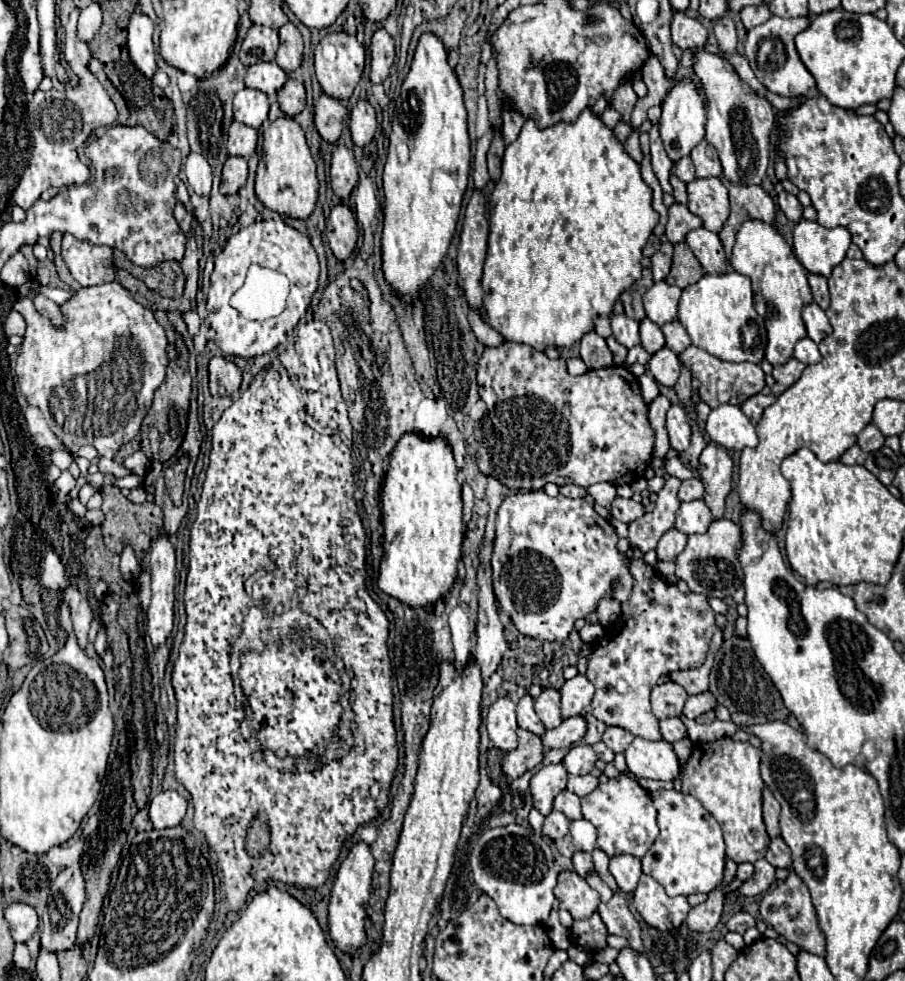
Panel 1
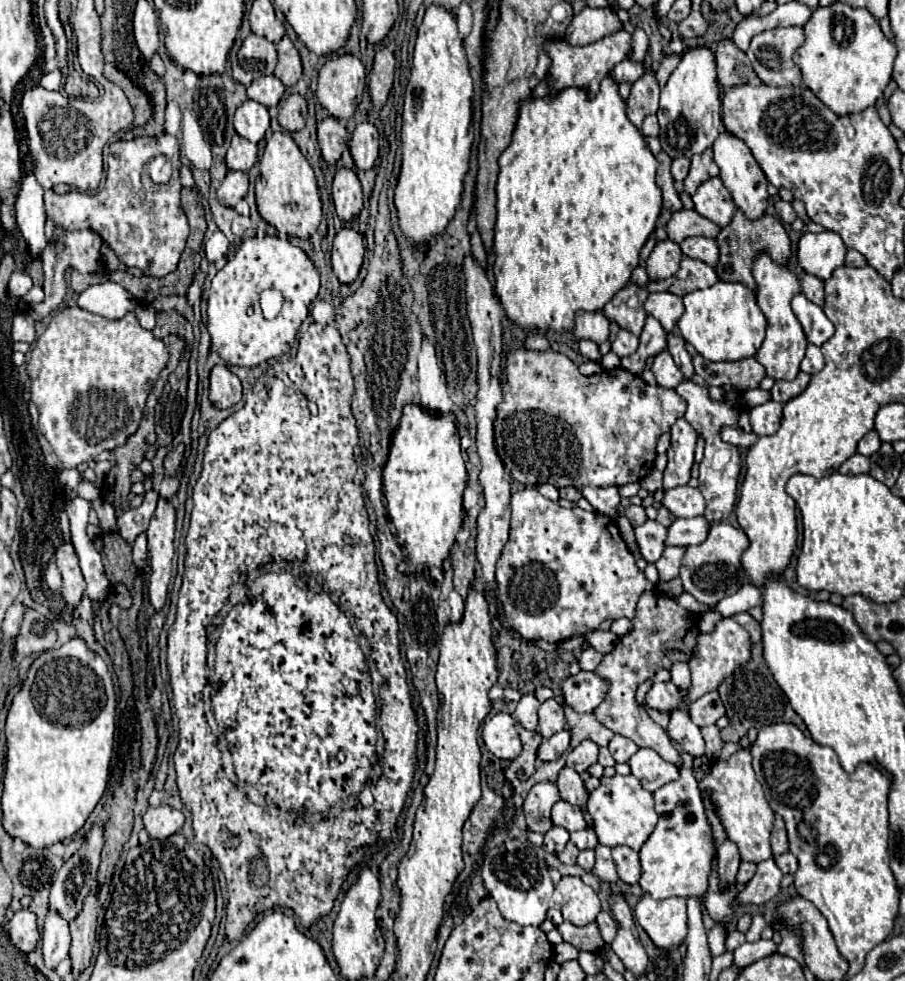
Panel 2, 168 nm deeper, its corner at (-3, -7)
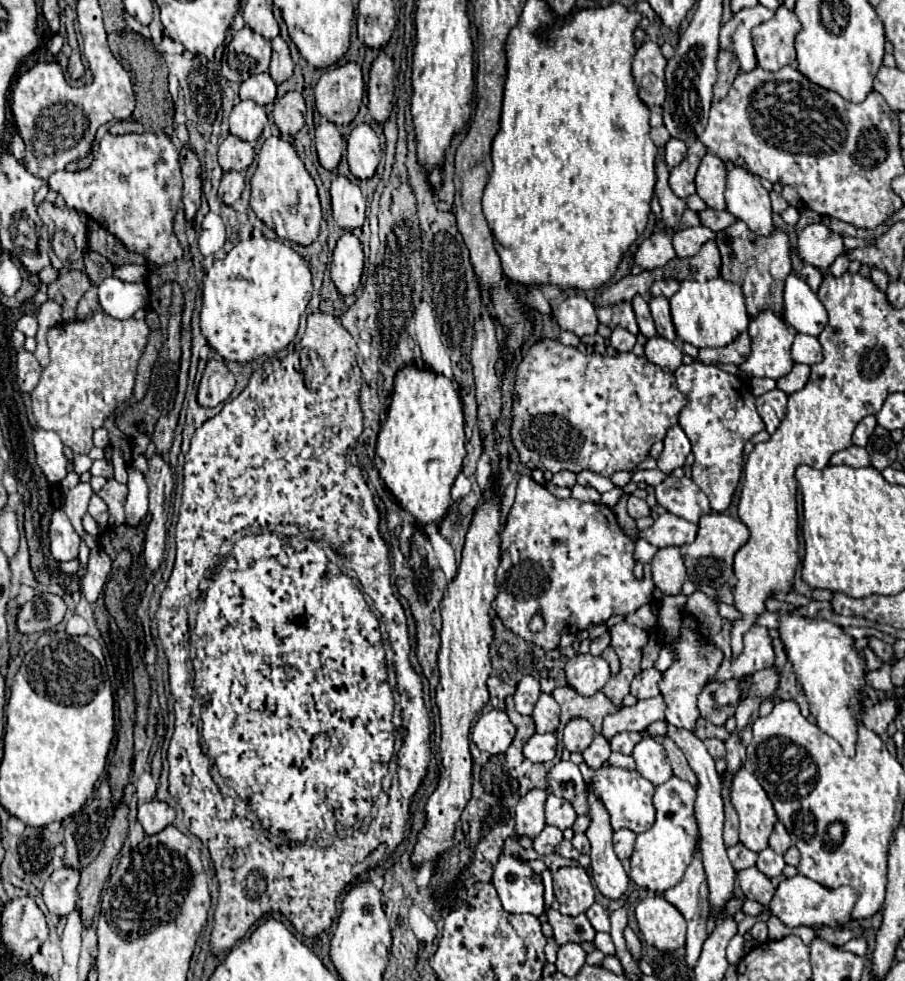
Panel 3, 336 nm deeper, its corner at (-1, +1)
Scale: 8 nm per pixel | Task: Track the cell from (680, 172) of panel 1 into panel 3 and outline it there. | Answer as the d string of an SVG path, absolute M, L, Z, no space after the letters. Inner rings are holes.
M671 139L665 145L665 163L669 165L669 169L673 169L675 165L679 165L679 161L683 161L683 157L687 155L687 145L679 139Z

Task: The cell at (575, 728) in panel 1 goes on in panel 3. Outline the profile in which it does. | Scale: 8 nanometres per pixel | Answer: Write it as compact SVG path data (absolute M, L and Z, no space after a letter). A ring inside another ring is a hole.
M535 733L523 747L523 755L533 763L545 763L555 757L557 737L555 733Z

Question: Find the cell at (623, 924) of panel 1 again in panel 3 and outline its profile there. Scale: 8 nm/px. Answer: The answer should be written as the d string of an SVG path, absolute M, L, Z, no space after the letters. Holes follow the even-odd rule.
M593 903L589 909L587 909L587 919L591 921L593 929L595 931L603 931L603 933L609 933L609 913L605 911L603 905L599 903Z

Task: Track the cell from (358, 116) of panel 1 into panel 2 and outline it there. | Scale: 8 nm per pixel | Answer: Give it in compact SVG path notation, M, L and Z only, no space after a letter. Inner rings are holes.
M361 123L355 127L353 137L349 141L351 157L357 169L371 169L379 159L379 133L371 123Z

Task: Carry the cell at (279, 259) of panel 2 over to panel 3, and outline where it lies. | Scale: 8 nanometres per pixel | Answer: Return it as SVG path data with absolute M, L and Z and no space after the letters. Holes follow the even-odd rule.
M253 235L247 241L239 241L225 259L215 261L203 279L203 307L201 307L201 333L207 343L225 359L247 363L267 353L285 349L297 335L299 317L311 301L311 271L309 263L287 243L279 239L267 239L265 235Z

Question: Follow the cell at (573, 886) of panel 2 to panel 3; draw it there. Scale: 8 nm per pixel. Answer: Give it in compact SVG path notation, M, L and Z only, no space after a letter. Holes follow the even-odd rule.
M561 867L555 871L553 889L563 915L577 917L595 903L595 889L583 867Z

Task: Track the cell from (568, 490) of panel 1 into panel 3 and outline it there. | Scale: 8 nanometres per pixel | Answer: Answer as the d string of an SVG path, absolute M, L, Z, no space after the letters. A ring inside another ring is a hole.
M559 471L559 473L553 475L551 483L557 485L557 487L569 487L571 489L575 485L575 473L571 473L571 471Z

